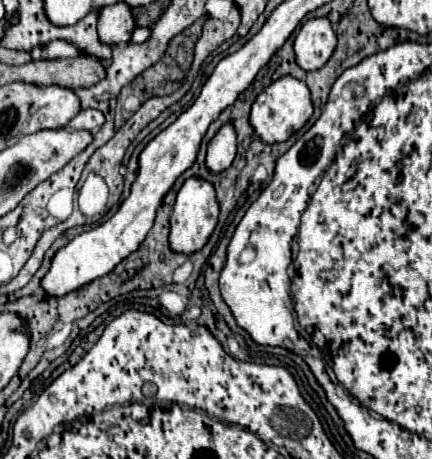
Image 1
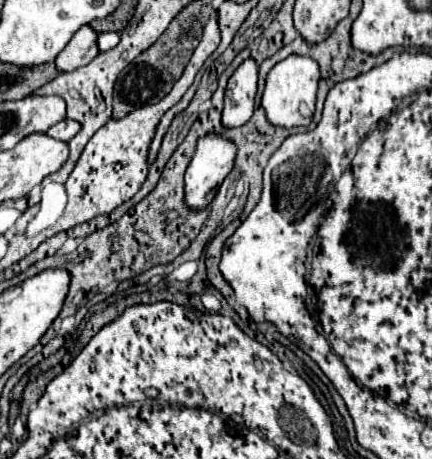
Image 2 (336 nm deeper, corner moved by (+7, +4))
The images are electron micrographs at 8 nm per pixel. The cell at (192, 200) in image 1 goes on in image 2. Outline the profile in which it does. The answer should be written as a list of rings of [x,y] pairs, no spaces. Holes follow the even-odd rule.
[[[206,134],[198,140],[192,162],[186,170],[186,204],[206,208],[222,180],[230,174],[236,158],[236,144],[220,134]]]

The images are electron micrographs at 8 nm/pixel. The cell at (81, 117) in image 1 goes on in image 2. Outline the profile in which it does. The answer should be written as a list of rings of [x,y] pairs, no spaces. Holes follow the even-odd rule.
[[[62,120],[62,122],[58,122],[58,124],[54,124],[46,134],[50,136],[50,138],[56,138],[56,140],[62,140],[62,142],[68,142],[76,132],[80,130],[80,124],[78,122],[74,122],[74,120]]]

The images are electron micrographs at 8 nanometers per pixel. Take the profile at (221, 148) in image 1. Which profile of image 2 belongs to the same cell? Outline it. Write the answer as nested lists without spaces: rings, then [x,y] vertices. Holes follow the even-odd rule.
[[[254,58],[244,60],[230,76],[224,96],[222,124],[226,128],[242,126],[254,112],[254,96],[258,86],[258,64]]]

